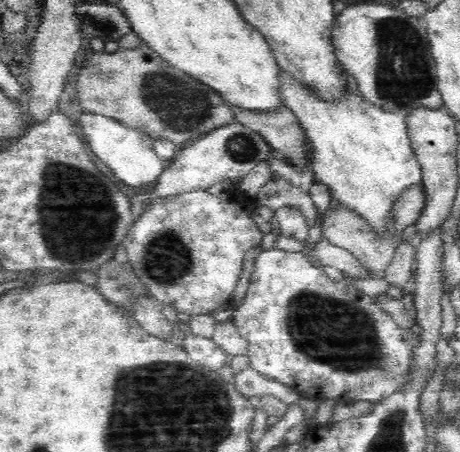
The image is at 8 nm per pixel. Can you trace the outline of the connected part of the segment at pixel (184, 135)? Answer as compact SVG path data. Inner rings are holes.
M145 44L134 49L120 47L111 54L94 52L90 56L87 66L80 70L77 91L82 110L114 117L123 125L142 129L153 139L172 139L179 147L220 125L230 124L235 120L234 110L227 106L218 94L208 89L206 85L194 81L190 75L186 75L186 72L170 66L166 60L163 60Z

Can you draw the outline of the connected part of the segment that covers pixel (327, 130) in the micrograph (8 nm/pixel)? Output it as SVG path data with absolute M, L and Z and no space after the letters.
M282 70L284 106L288 107L304 127L311 148L313 148L313 164L308 166L314 171L316 182L328 186L331 197L337 200L338 206L346 205L366 217L374 225L376 231L389 233L385 227L389 223L389 210L394 201L407 188L421 184L422 169L417 160L410 135L408 134L404 112L386 112L378 105L372 104L361 94L349 94L342 102L323 102L312 97L312 93L304 85L290 79L290 75Z

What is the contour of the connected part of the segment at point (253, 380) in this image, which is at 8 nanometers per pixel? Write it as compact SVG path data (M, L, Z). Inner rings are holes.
M250 366L235 374L234 385L245 397L272 395L284 401L288 407L299 404L302 398L294 389L262 376Z

